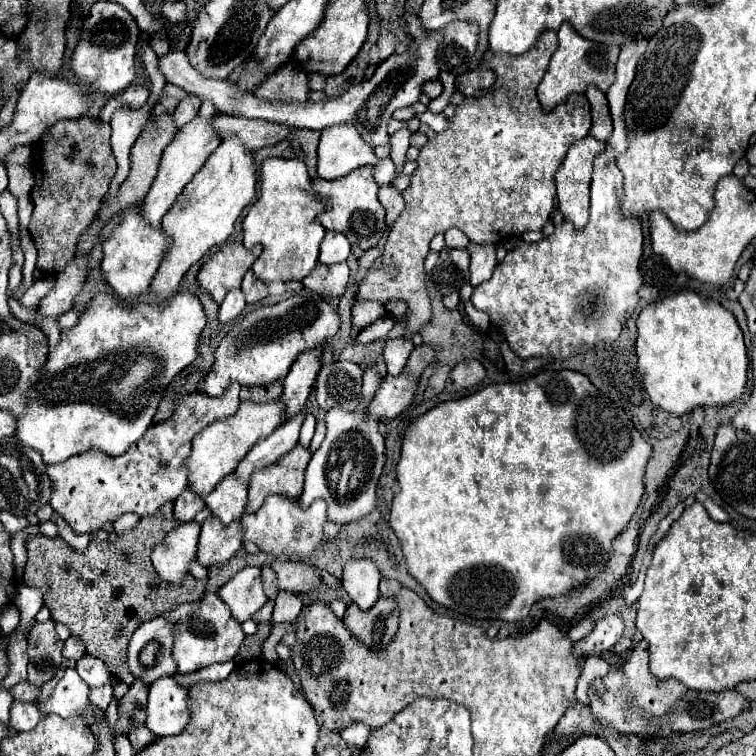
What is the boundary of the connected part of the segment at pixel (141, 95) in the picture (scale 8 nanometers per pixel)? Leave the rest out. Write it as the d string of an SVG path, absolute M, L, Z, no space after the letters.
M128 87L120 95L114 95L100 113L100 123L110 123L110 117L118 109L140 109L146 105L150 91L146 87Z

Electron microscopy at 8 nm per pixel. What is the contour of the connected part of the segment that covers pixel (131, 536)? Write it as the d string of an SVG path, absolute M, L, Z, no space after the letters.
M166 503L154 515L142 517L134 529L118 535L116 541L90 541L90 545L82 553L74 551L60 537L50 539L44 535L34 535L26 541L28 563L24 571L24 583L28 587L38 587L44 593L44 605L50 609L52 621L64 623L74 637L84 641L88 655L102 659L108 665L108 671L128 685L132 685L134 679L126 665L126 649L128 649L128 641L132 633L136 631L136 627L140 627L144 621L158 617L164 611L172 611L170 607L180 607L184 603L198 601L204 595L206 579L194 579L188 575L180 583L168 583L156 575L150 563L152 549L166 537L168 531L172 531L178 525L178 521L172 515L172 509L174 509L174 503Z

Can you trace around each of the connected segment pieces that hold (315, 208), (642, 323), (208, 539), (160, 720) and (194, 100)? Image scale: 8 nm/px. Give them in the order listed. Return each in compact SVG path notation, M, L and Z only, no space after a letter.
M266 159L262 165L262 191L260 191L260 199L248 209L248 215L244 217L244 247L254 247L256 243L260 243L264 247L262 255L256 259L256 263L252 265L254 275L264 281L302 281L318 263L318 247L324 239L324 227L320 227L320 223L316 221L316 217L328 207L326 201L318 199L316 193L312 193L312 179L308 175L308 169L302 161L298 159Z
M680 291L644 307L642 313L638 315L636 325L638 325L636 339L638 371L642 375L644 389L648 391L650 401L656 407L662 407L672 415L684 415L690 413L694 407L732 403L744 393L748 369L744 337L734 315L720 303L702 299L694 291Z
M210 517L202 523L200 543L196 559L204 567L220 565L236 555L236 551L244 543L244 525L240 519L232 521L230 525L222 525L220 519Z
M174 677L160 679L160 683L154 683L148 693L146 727L156 737L178 735L190 719L186 697L188 689L180 687Z
M186 95L186 97L178 103L178 107L176 107L176 111L174 111L174 119L176 119L178 127L190 123L190 121L198 115L200 105L202 105L202 99L200 99L200 97L196 97L196 95Z

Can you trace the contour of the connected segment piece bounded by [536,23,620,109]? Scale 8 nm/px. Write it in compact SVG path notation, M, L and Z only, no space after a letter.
M562 23L560 31L558 31L558 49L552 55L548 71L536 91L540 105L544 109L552 109L560 101L564 101L570 93L584 93L590 83L600 87L600 91L608 91L608 87L612 85L612 79L614 79L614 65L616 65L618 53L620 53L618 47L592 43L592 41L580 37L572 29L570 23Z

